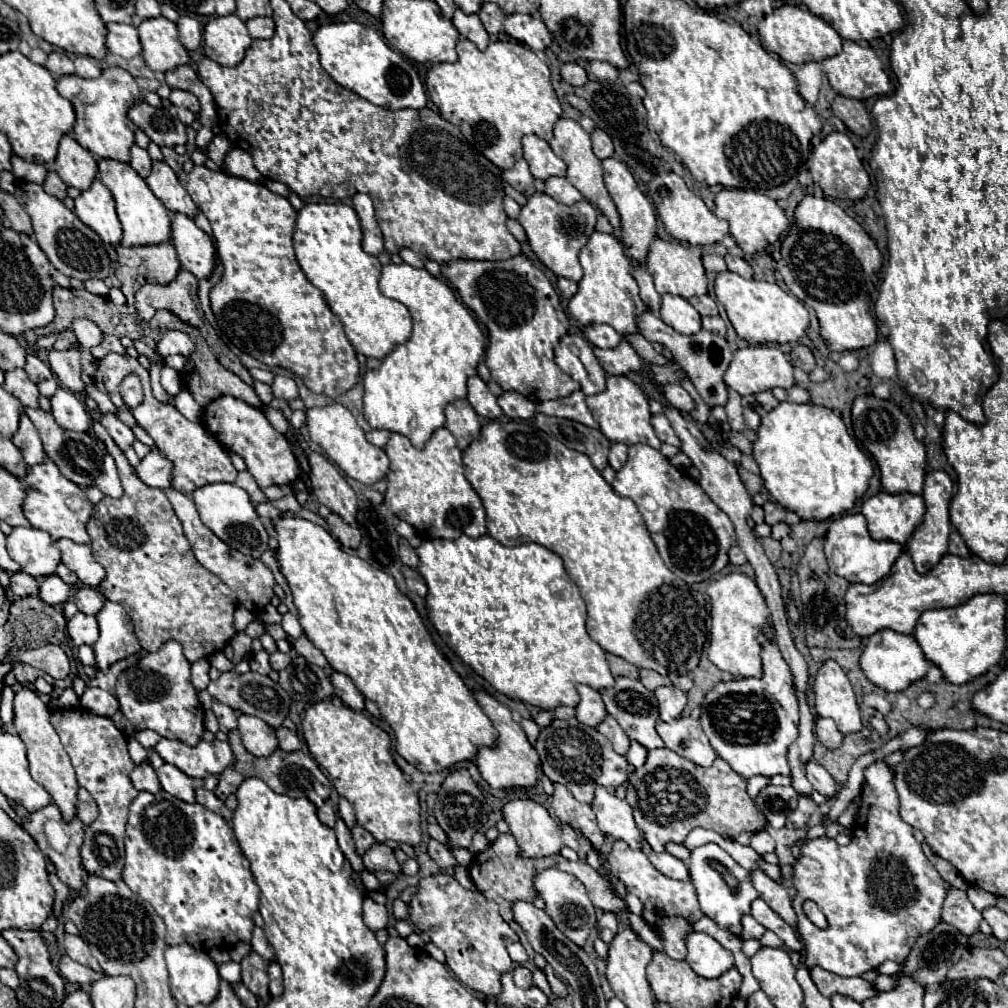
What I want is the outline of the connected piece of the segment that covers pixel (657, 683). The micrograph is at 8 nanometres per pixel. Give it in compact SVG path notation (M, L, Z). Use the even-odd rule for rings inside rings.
M640 669L640 681L650 691L654 691L654 689L658 689L662 685L672 685L672 681L668 677L658 675L656 671L650 671L650 669Z

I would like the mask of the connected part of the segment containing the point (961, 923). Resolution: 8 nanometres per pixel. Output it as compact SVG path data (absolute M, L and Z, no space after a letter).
M950 887L944 901L944 909L942 909L942 921L954 925L964 935L974 935L980 931L982 913L974 909L964 889Z

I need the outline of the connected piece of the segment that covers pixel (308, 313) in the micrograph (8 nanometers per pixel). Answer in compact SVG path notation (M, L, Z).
M196 165L190 173L182 169L178 179L198 209L208 217L214 231L212 235L224 273L220 283L210 291L210 303L216 315L216 323L224 335L238 349L246 351L268 367L280 365L292 369L314 393L336 397L352 389L360 375L356 351L346 339L340 321L332 315L322 293L306 279L296 261L292 249L296 211L290 201L272 193L262 183L250 183L246 179L226 175L224 171L210 171L204 165Z

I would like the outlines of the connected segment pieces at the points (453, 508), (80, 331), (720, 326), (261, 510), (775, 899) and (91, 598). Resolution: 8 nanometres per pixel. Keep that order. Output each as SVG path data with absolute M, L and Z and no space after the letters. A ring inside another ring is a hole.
M446 427L436 429L424 449L412 447L408 437L400 433L392 433L384 449L390 459L386 501L402 521L410 523L422 537L430 539L458 539L460 535L480 537L486 533L482 499L464 477L462 451L456 447L456 439Z
M76 319L72 323L72 331L80 343L80 349L92 349L92 347L100 345L104 339L102 329L96 323L92 323L90 319Z
M718 315L716 317L702 317L702 327L712 331L712 333L718 333L722 337L726 335L726 325L724 325L724 321Z
M260 503L260 505L256 507L256 513L258 513L262 519L278 519L278 517L282 517L282 513L280 513L274 505L270 505L270 503Z
M752 871L752 883L760 891L760 897L770 907L774 907L774 911L778 911L778 915L782 915L782 919L786 919L786 923L790 923L796 929L796 913L790 905L790 897L788 897L786 889L760 871Z
M82 587L74 595L74 603L76 603L78 611L82 611L86 615L96 615L104 605L104 597L100 591L96 591L92 587Z

